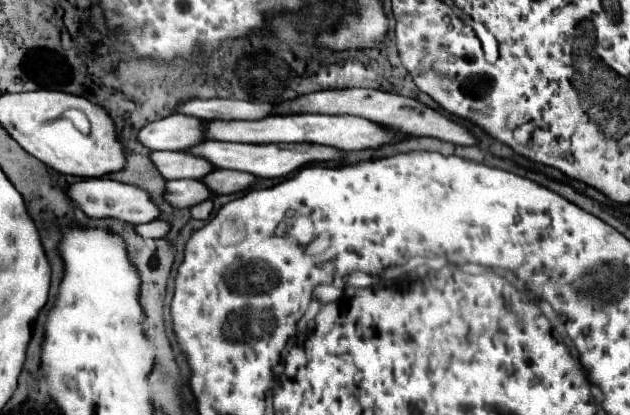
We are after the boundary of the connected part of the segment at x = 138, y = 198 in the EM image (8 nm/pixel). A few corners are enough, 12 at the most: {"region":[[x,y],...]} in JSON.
{"region":[[87,178],[65,194],[89,218],[145,224],[157,218],[147,192]]}

